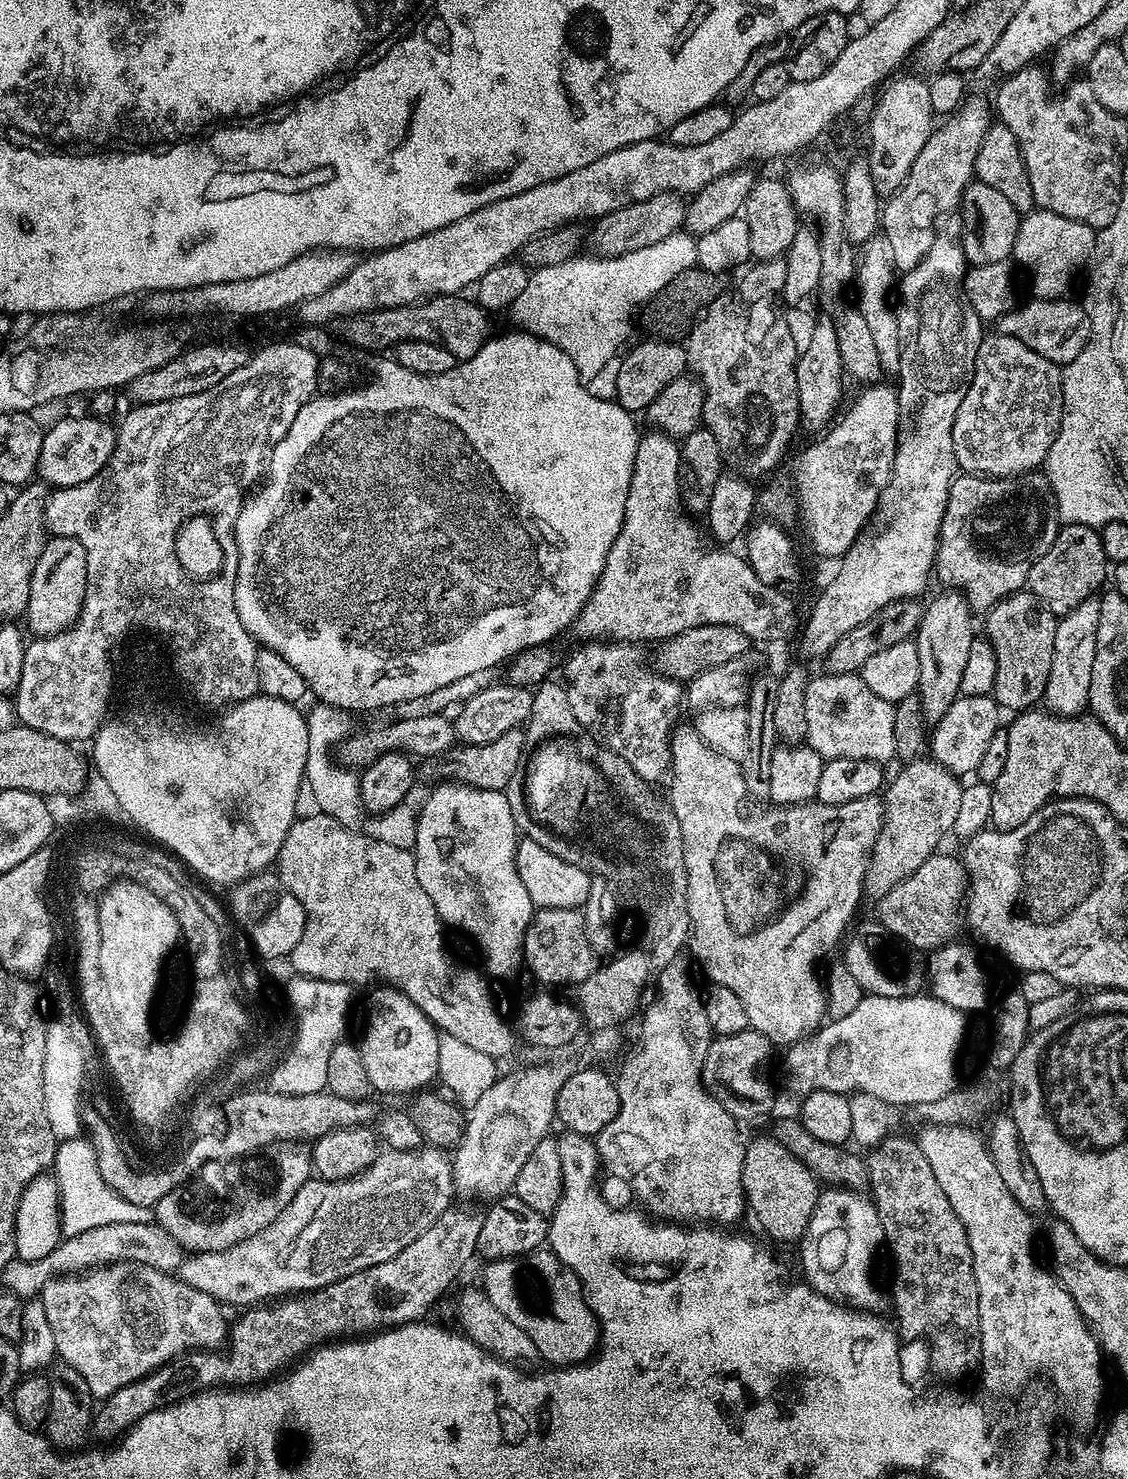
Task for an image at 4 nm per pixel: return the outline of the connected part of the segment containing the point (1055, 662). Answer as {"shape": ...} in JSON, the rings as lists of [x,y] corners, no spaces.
{"shape":[[[1093,598],[1074,606],[1065,616],[1059,617],[1054,630],[1054,658],[1050,661],[1050,678],[1046,682],[1043,707],[1053,716],[1079,716],[1088,708],[1090,698],[1090,674],[1094,670],[1094,650],[1096,649],[1096,635],[1098,634],[1099,599]]]}

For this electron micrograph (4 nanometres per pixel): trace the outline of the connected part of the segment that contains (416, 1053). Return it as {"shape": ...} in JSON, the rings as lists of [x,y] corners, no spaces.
{"shape":[[[376,986],[372,992],[372,1000],[376,1005],[364,1024],[364,1037],[358,1040],[358,1047],[362,1054],[362,1062],[366,1065],[366,1074],[370,1074],[373,1089],[380,1092],[408,1092],[415,1093],[429,1087],[431,1080],[438,1076],[438,1046],[441,1033],[432,1019],[413,1002],[405,992],[395,986]]]}

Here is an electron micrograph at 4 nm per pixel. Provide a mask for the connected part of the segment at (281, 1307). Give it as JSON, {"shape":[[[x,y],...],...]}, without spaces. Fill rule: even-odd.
{"shape":[[[449,1206],[443,1214],[435,1220],[430,1226],[430,1230],[422,1230],[422,1234],[418,1234],[418,1238],[414,1238],[414,1242],[410,1242],[410,1246],[406,1246],[406,1250],[398,1250],[398,1254],[394,1254],[394,1258],[390,1258],[386,1262],[378,1262],[378,1266],[370,1266],[366,1270],[358,1270],[354,1274],[350,1274],[346,1278],[338,1278],[338,1282],[330,1282],[321,1288],[315,1288],[313,1292],[305,1292],[303,1294],[293,1295],[291,1298],[285,1299],[283,1302],[261,1302],[255,1306],[249,1307],[245,1316],[240,1316],[230,1324],[230,1331],[226,1341],[226,1347],[220,1350],[197,1350],[189,1352],[175,1360],[170,1364],[164,1364],[157,1372],[150,1373],[149,1376],[143,1376],[138,1382],[132,1382],[130,1386],[122,1386],[122,1390],[118,1390],[114,1395],[107,1397],[103,1401],[104,1404],[95,1409],[94,1412],[94,1432],[101,1436],[102,1439],[108,1440],[104,1442],[112,1442],[124,1435],[128,1429],[143,1418],[146,1414],[150,1414],[159,1408],[165,1408],[167,1404],[176,1404],[180,1400],[198,1392],[211,1392],[213,1390],[223,1389],[225,1386],[232,1388],[247,1388],[249,1386],[260,1386],[265,1382],[271,1381],[273,1378],[279,1377],[289,1366],[295,1365],[305,1354],[329,1343],[339,1341],[341,1338],[356,1338],[361,1334],[375,1334],[381,1330],[390,1328],[400,1328],[404,1324],[415,1324],[423,1321],[424,1316],[436,1303],[440,1300],[440,1295],[455,1282],[460,1276],[460,1271],[471,1262],[472,1256],[477,1255],[476,1247],[478,1246],[478,1234],[482,1230],[482,1222],[484,1221],[484,1212],[478,1210],[475,1212],[472,1208],[456,1208],[457,1206]]]}

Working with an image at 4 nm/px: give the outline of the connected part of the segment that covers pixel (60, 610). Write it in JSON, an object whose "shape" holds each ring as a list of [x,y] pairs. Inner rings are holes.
{"shape":[[[52,536],[45,539],[44,549],[30,578],[27,631],[32,631],[33,637],[53,636],[65,628],[71,628],[80,616],[85,594],[86,550],[82,550],[82,542],[78,542],[73,536]]]}

